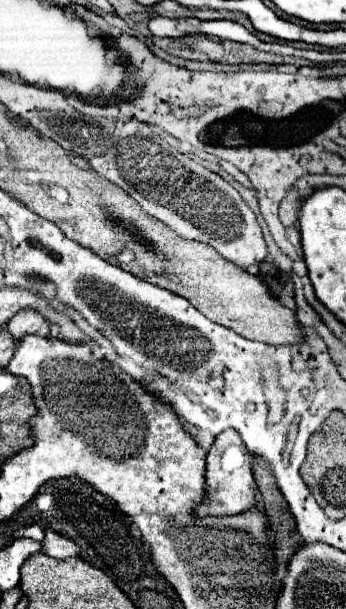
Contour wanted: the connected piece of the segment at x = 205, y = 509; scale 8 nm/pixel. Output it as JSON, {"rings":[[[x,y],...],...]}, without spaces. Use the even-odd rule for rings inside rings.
{"rings":[[[234,429],[222,431],[206,455],[206,489],[204,489],[204,499],[196,507],[194,515],[196,517],[240,515],[256,507],[258,501],[256,501],[252,467],[254,467],[254,457],[248,453],[240,435]]]}

